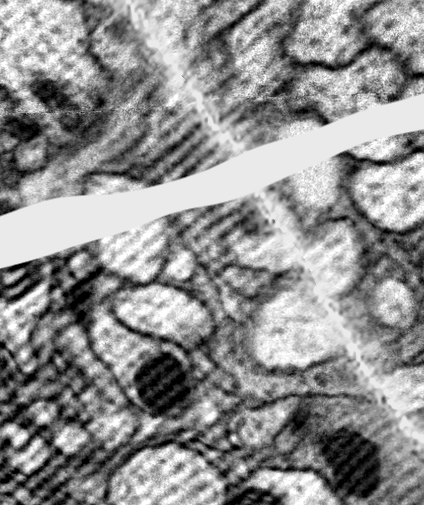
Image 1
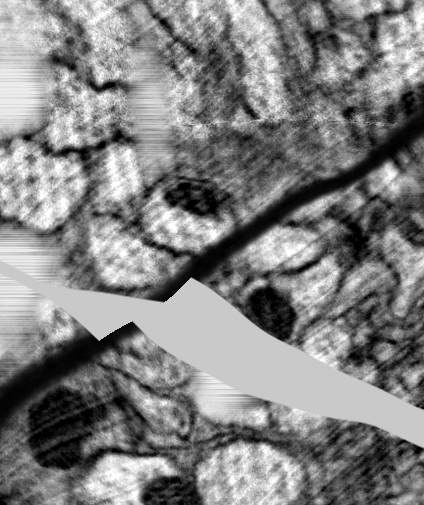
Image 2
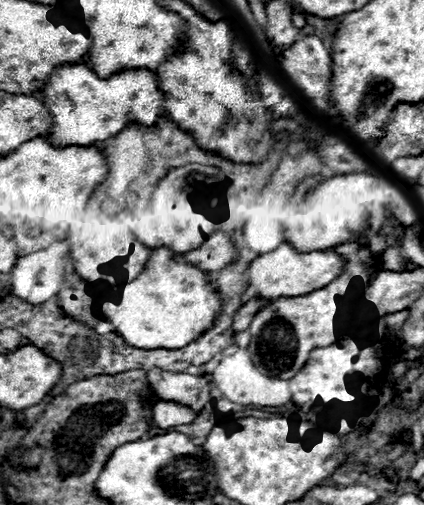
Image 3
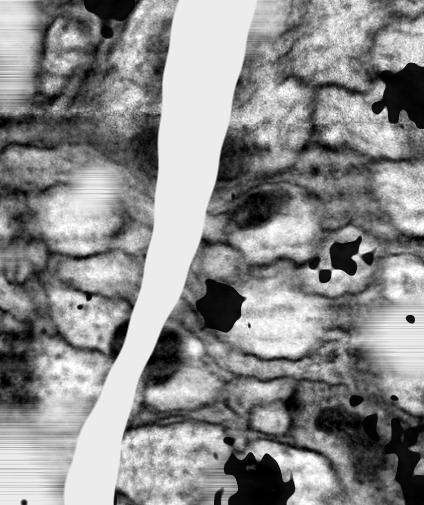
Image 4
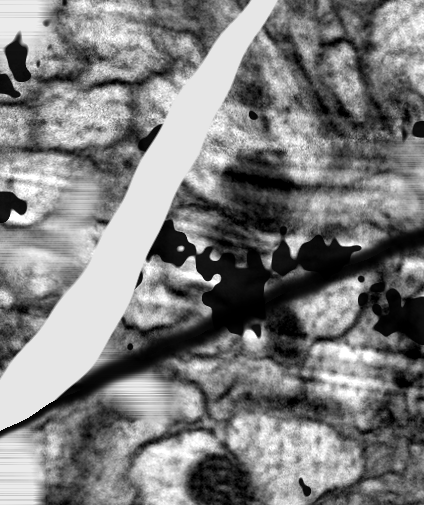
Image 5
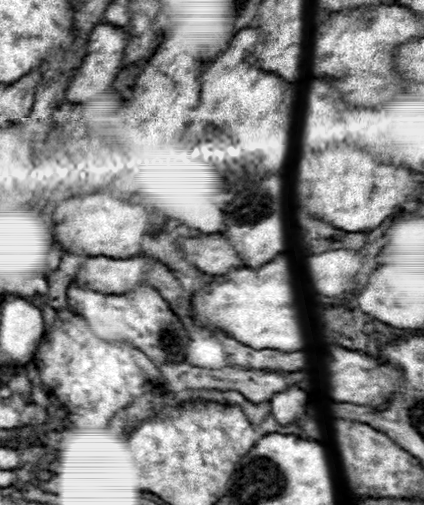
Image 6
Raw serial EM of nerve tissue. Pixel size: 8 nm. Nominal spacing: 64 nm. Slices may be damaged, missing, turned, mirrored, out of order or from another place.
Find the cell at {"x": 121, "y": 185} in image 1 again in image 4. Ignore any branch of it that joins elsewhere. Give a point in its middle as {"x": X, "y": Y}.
{"x": 72, "y": 221}

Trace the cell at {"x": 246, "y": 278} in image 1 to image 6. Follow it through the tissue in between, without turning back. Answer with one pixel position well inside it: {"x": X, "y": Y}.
{"x": 211, "y": 254}

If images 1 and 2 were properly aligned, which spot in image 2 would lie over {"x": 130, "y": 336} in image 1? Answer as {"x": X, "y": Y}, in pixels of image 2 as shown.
{"x": 299, "y": 277}

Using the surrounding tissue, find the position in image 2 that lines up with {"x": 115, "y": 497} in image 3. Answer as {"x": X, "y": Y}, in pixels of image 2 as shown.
{"x": 105, "y": 504}

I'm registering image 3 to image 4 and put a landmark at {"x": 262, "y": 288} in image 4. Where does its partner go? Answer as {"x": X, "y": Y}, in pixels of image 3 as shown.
{"x": 186, "y": 276}

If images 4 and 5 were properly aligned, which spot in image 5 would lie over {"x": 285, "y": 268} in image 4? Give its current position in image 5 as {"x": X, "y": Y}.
{"x": 188, "y": 296}

